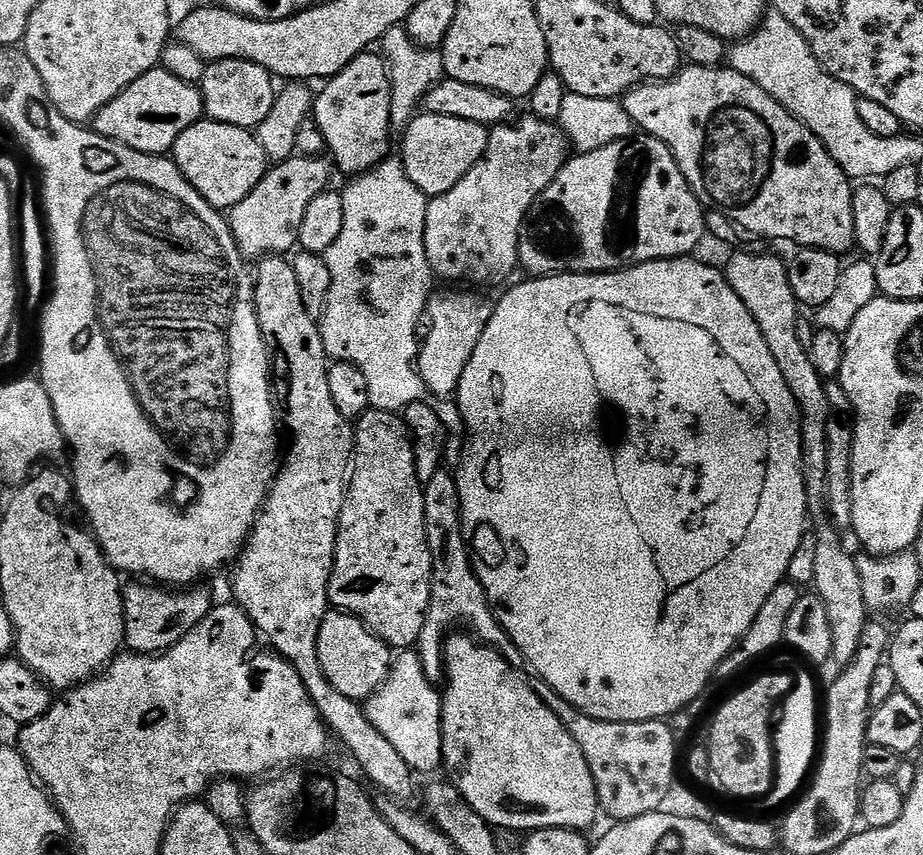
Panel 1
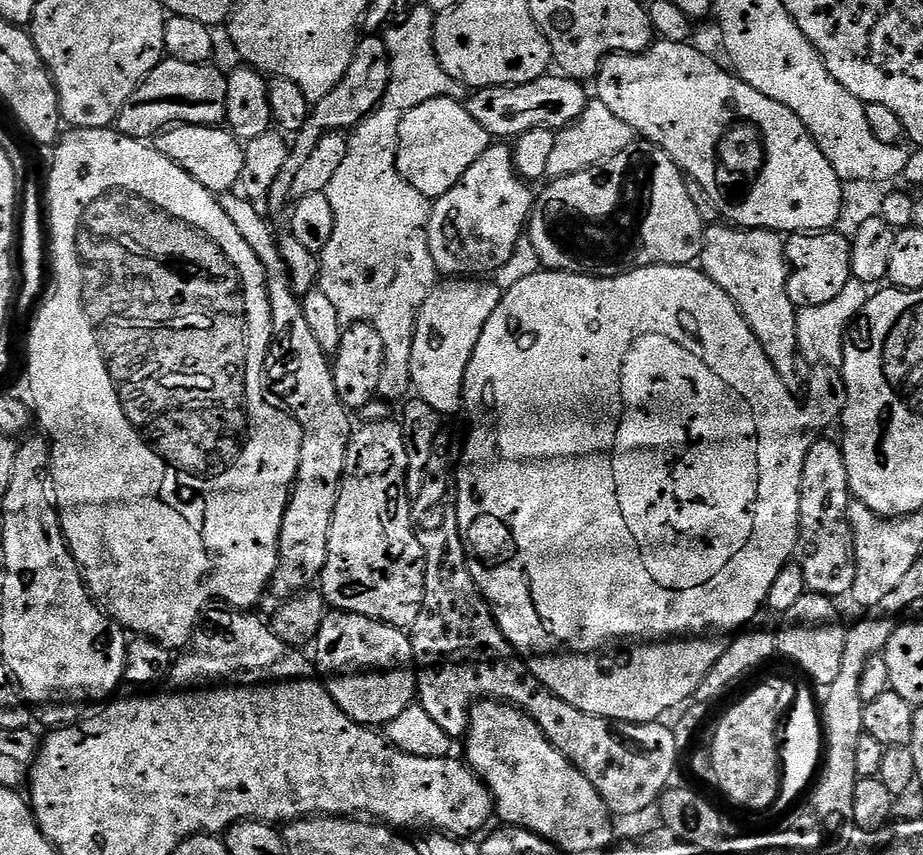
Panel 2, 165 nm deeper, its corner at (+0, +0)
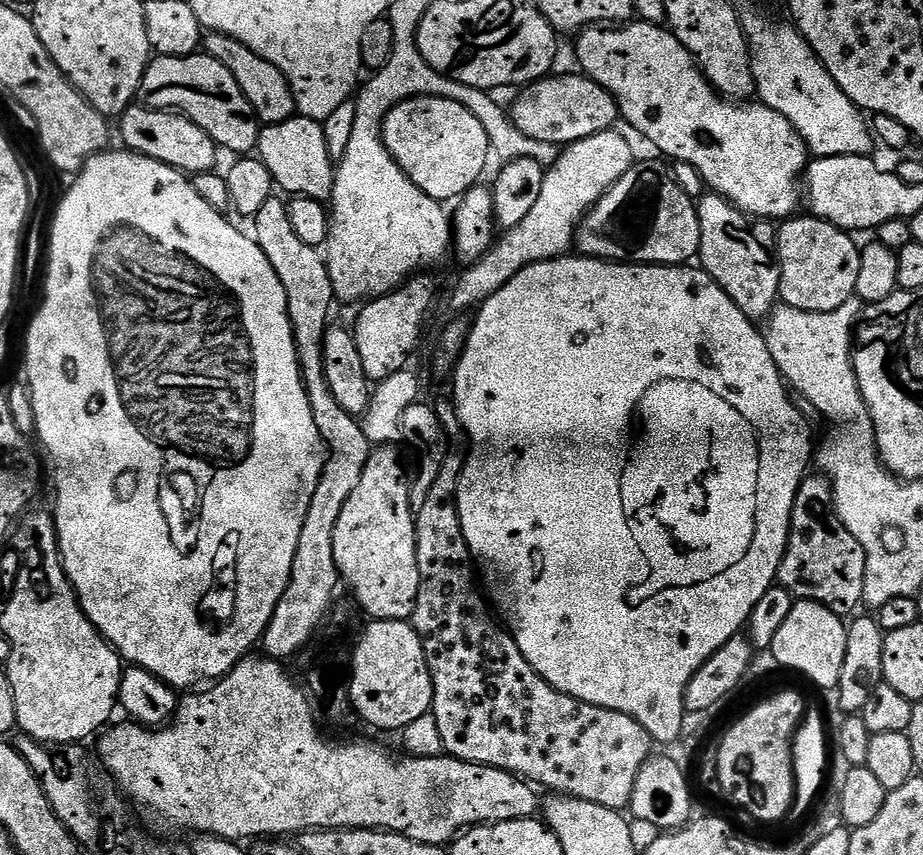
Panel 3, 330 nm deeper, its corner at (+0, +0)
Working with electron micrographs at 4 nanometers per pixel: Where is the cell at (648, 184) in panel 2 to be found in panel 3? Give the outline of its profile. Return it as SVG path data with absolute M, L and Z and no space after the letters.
M633 163L630 170L626 170L626 174L622 174L622 178L618 178L618 182L614 184L599 202L584 215L579 228L576 230L576 238L574 248L581 256L591 256L597 260L611 260L618 264L666 264L669 266L684 266L689 262L697 259L700 250L700 223L698 222L698 214L696 213L696 204L682 190L682 186L678 186L678 182L672 176L671 171L660 164L640 164Z

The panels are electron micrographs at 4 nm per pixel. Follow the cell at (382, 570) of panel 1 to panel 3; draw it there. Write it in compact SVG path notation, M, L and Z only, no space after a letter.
M380 446L371 453L369 460L366 462L365 469L362 472L361 482L355 487L354 492L350 494L350 498L346 499L346 504L342 508L342 512L338 517L338 524L334 527L333 548L334 562L337 563L339 579L344 584L348 583L348 588L352 591L354 599L360 603L360 608L372 620L408 620L411 617L416 599L418 598L418 590L420 589L420 575L418 574L418 558L416 557L416 521L410 502L408 501L408 489L410 487L410 472L404 469L404 460L395 452L397 450L392 446Z

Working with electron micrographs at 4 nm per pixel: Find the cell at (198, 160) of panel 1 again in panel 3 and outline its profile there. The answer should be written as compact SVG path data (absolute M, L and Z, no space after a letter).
M133 106L120 115L118 124L120 136L124 139L123 147L127 151L149 156L185 174L210 172L217 167L218 145L189 116L163 108Z

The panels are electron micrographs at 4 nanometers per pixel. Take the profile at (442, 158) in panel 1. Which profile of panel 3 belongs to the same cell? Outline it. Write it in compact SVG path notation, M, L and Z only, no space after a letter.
M415 96L413 100L404 100L394 106L384 119L384 145L394 162L398 162L400 169L412 179L414 186L441 202L459 201L465 192L477 187L488 164L488 156L490 158L489 142L481 122L466 107L444 97Z

